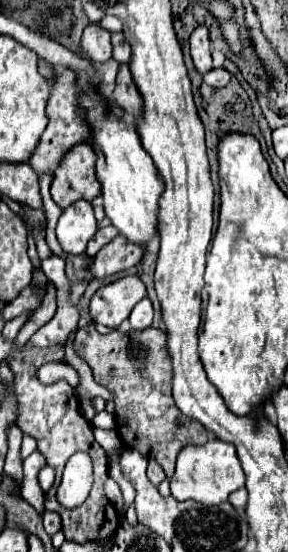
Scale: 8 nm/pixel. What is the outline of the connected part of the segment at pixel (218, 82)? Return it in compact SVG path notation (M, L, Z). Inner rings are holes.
M224 67L212 69L212 71L208 71L208 73L202 75L202 77L204 77L204 81L206 81L210 87L224 87L224 85L230 81L230 73L228 73Z

